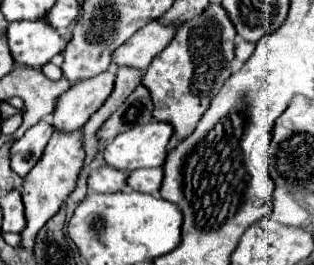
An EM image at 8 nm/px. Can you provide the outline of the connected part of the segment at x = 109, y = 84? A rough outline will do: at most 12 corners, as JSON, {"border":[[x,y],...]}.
{"border":[[114,71],[74,83],[56,99],[58,131],[82,129],[114,89]]}

